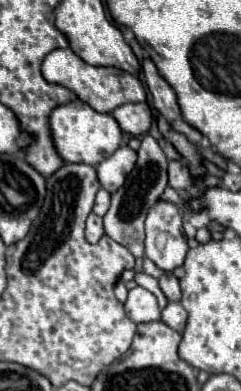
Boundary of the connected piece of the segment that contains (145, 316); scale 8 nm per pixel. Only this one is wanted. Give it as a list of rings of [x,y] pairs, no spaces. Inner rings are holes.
[[[141,286],[129,290],[129,296],[125,300],[125,312],[135,324],[153,322],[153,320],[159,320],[159,316],[161,316],[157,298]]]

